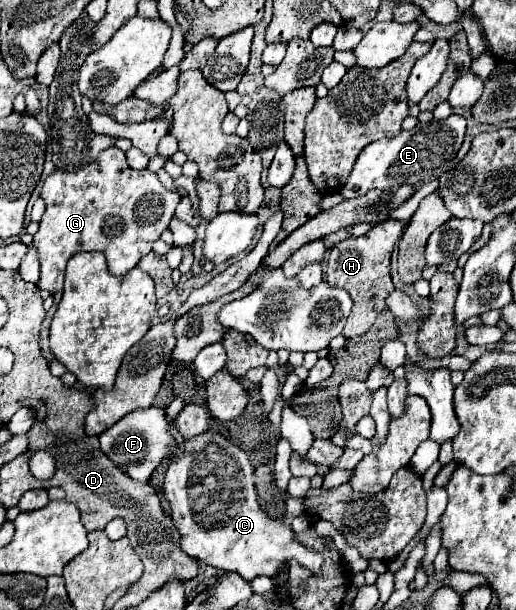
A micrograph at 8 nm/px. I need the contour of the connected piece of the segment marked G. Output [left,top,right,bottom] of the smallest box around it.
[32,148,180,294]

